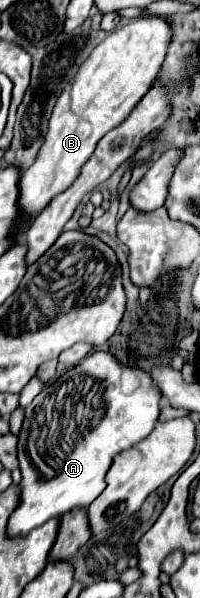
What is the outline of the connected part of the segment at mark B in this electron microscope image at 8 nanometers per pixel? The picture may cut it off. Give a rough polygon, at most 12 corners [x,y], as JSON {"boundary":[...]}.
{"boundary":[[162,17],[114,29],[54,105],[20,175],[28,229],[164,61]]}

